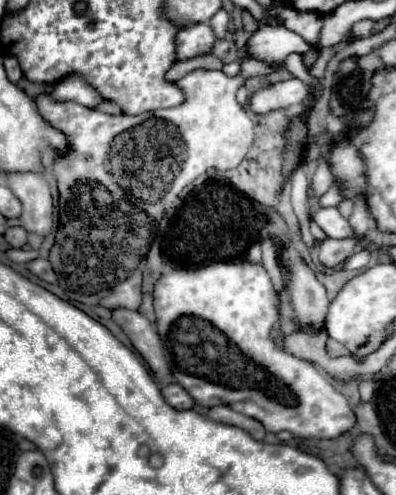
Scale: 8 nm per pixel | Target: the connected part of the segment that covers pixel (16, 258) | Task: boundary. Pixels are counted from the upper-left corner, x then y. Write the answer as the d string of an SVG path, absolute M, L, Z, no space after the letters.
M10 248L10 250L6 250L6 258L8 258L8 260L12 260L12 262L18 262L18 264L22 264L22 262L30 262L30 260L38 258L38 252L36 252L36 250Z

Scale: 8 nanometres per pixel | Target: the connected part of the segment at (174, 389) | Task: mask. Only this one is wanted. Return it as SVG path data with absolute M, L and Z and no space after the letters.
M168 384L168 386L164 386L162 388L162 396L176 410L190 410L194 406L194 400L190 398L190 394L180 384Z

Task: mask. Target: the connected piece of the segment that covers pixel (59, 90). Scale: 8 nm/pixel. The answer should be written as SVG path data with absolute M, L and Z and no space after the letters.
M70 76L70 78L64 78L62 82L56 84L56 88L52 90L52 100L56 102L78 102L82 106L88 106L88 108L94 108L96 104L102 102L102 96L84 82L84 78L80 76Z

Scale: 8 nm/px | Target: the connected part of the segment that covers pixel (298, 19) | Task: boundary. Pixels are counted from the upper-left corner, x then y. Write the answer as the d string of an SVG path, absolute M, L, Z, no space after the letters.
M272 6L268 10L272 16L276 14L286 28L290 28L292 32L300 34L306 42L316 42L318 40L318 32L324 24L324 16L322 14L314 14L314 12L300 12L294 10L290 6Z

